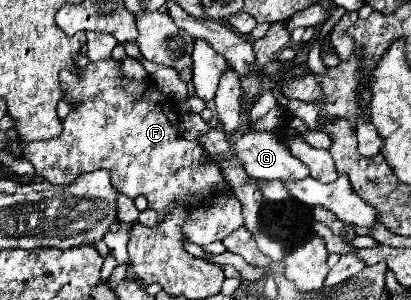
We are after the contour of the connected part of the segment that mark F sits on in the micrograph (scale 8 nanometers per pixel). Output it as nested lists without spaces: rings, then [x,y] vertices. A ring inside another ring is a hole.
[[[113,57],[105,61],[89,63],[87,67],[77,69],[77,73],[63,69],[59,75],[63,101],[69,105],[77,105],[63,121],[63,131],[59,137],[49,141],[33,141],[23,147],[23,157],[33,163],[35,173],[45,177],[45,181],[53,185],[67,185],[73,183],[79,175],[91,173],[97,169],[111,171],[111,183],[115,189],[125,193],[127,197],[135,199],[139,195],[145,195],[149,201],[149,207],[157,213],[165,213],[171,203],[187,209],[189,217],[183,225],[183,235],[191,243],[207,245],[213,241],[223,241],[223,237],[231,235],[235,229],[243,225],[241,205],[239,201],[227,193],[223,193],[223,175],[221,169],[207,161],[205,149],[199,141],[185,141],[179,133],[179,111],[177,107],[157,89],[155,81],[135,81],[131,77],[125,77],[121,73],[121,61],[115,61]]]

